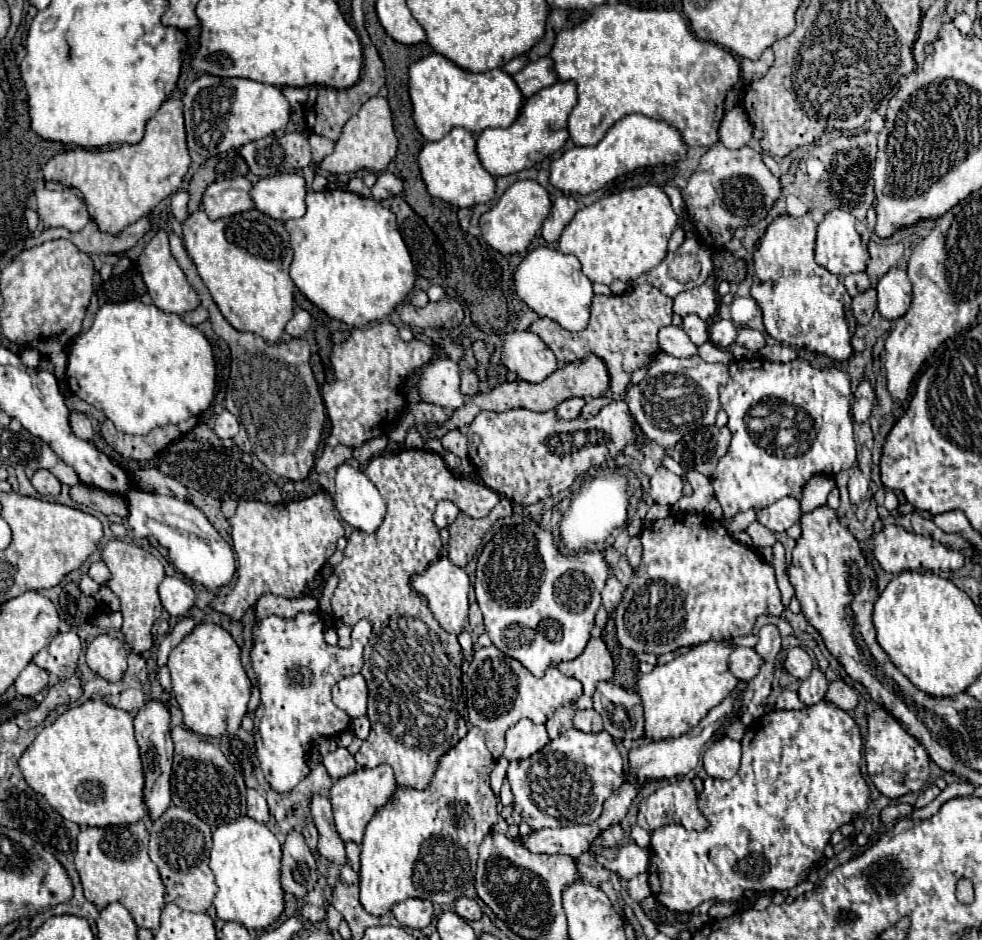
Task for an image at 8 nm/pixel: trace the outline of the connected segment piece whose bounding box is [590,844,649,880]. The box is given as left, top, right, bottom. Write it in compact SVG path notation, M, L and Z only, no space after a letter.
M625 844L619 848L619 856L615 860L608 862L601 855L590 853L596 862L605 868L619 874L623 880L631 880L633 876L641 874L649 866L649 852L639 848L637 844Z

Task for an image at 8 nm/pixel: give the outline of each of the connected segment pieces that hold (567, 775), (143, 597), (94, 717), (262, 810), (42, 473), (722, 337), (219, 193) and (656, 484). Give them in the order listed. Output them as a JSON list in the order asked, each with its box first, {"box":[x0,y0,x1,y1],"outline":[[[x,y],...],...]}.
[{"box":[507,728,623,830],"outline":[[[577,728],[563,732],[559,738],[551,740],[539,752],[525,760],[513,760],[507,770],[507,778],[513,792],[513,810],[531,826],[531,830],[541,828],[561,828],[575,824],[593,824],[603,810],[603,802],[623,784],[623,758],[609,732],[585,734]]]},{"box":[101,540,165,652],"outline":[[[111,540],[101,554],[103,562],[111,570],[111,580],[105,586],[109,586],[121,600],[121,612],[123,612],[121,632],[133,650],[147,652],[153,646],[153,634],[151,634],[153,624],[161,618],[163,612],[157,588],[165,578],[165,568],[153,554],[123,540]]]},{"box":[19,700,149,828],"outline":[[[87,700],[81,706],[69,708],[53,724],[45,726],[39,732],[39,736],[33,740],[33,744],[21,756],[19,768],[23,772],[25,782],[35,792],[43,794],[47,802],[63,818],[79,826],[105,828],[105,826],[133,824],[149,816],[149,812],[145,810],[145,800],[143,800],[145,774],[141,766],[141,752],[139,752],[139,746],[133,734],[133,716],[101,700]]]},{"box":[247,790,269,822],"outline":[[[247,790],[247,816],[257,822],[269,820],[269,806],[257,790]]]},{"box":[31,470,61,496],"outline":[[[37,470],[31,478],[35,490],[43,496],[57,496],[61,492],[61,482],[49,470]]]},{"box":[709,318,737,348],"outline":[[[715,318],[711,322],[711,328],[709,328],[709,336],[711,336],[711,342],[719,348],[729,348],[735,338],[737,338],[737,326],[731,322],[731,320],[721,320],[721,318]]]},{"box":[203,176,253,220],"outline":[[[239,176],[233,180],[213,182],[203,194],[203,210],[211,220],[223,216],[233,216],[245,210],[253,210],[253,200],[249,196],[253,184],[251,180]]]},{"box":[649,466,683,506],"outline":[[[659,466],[657,472],[651,476],[651,490],[649,496],[657,502],[657,504],[665,504],[665,506],[675,506],[679,502],[679,498],[683,496],[683,478],[669,472],[667,468]]]}]

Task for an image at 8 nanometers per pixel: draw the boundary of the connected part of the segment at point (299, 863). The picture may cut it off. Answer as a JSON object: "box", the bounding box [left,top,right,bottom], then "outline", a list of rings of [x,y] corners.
{"box":[281,832,319,898],"outline":[[[289,832],[283,844],[283,870],[281,870],[283,890],[301,898],[311,888],[315,888],[317,880],[319,880],[317,864],[303,840],[303,834]]]}

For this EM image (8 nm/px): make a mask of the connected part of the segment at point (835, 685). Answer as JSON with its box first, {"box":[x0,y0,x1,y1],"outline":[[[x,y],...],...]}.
{"box":[825,680,857,712],"outline":[[[837,680],[837,682],[831,682],[829,684],[829,690],[825,694],[825,702],[849,712],[857,706],[857,694],[843,682],[843,680]]]}

